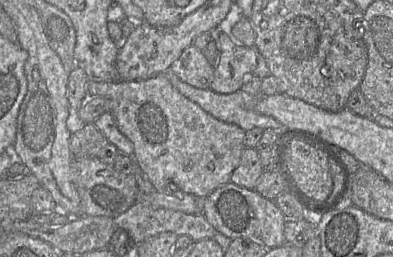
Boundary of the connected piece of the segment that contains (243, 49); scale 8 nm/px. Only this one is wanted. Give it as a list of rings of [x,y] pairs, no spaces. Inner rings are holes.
[[[217,27],[211,32],[219,47],[220,59],[214,67],[209,88],[221,94],[236,92],[240,90],[245,79],[253,74],[259,53],[254,46],[243,46],[228,34],[218,32]]]

